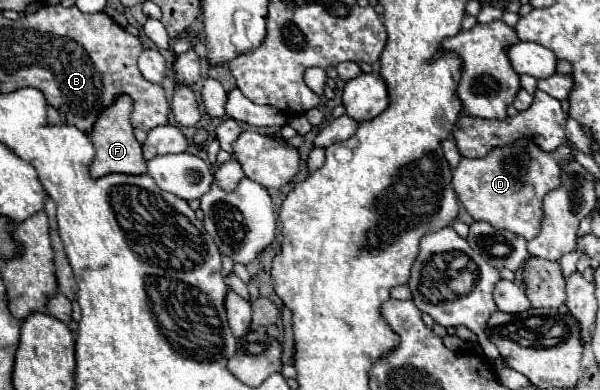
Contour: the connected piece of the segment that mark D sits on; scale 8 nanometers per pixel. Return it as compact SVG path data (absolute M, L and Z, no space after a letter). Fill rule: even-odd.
M518 140L514 142L514 148L494 148L484 158L462 158L452 172L452 186L474 220L484 220L530 240L540 230L542 196L560 186L560 162L570 156L572 152L566 144L546 154L530 140Z

